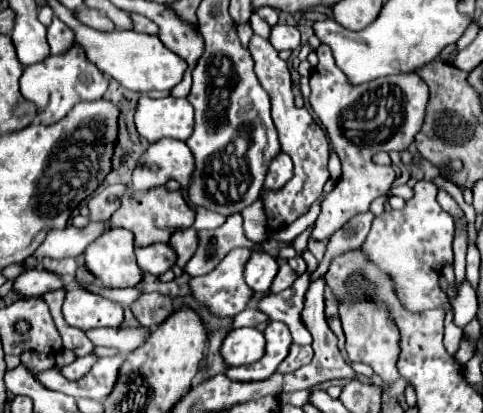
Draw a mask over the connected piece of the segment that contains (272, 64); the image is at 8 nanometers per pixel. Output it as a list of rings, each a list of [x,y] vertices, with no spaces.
[[[252,35],[248,49],[254,59],[254,71],[260,79],[260,85],[272,99],[272,119],[278,129],[278,139],[280,147],[284,153],[288,153],[294,161],[294,177],[284,185],[284,189],[272,191],[272,189],[262,189],[260,199],[264,203],[264,213],[268,219],[268,229],[278,231],[282,227],[288,227],[294,223],[298,217],[306,215],[310,205],[322,195],[324,183],[330,179],[328,173],[328,151],[330,143],[326,139],[326,133],[322,127],[312,119],[308,109],[298,109],[294,105],[294,93],[292,93],[292,81],[290,81],[290,71],[286,67],[286,61],[278,57],[278,51],[260,35]]]

